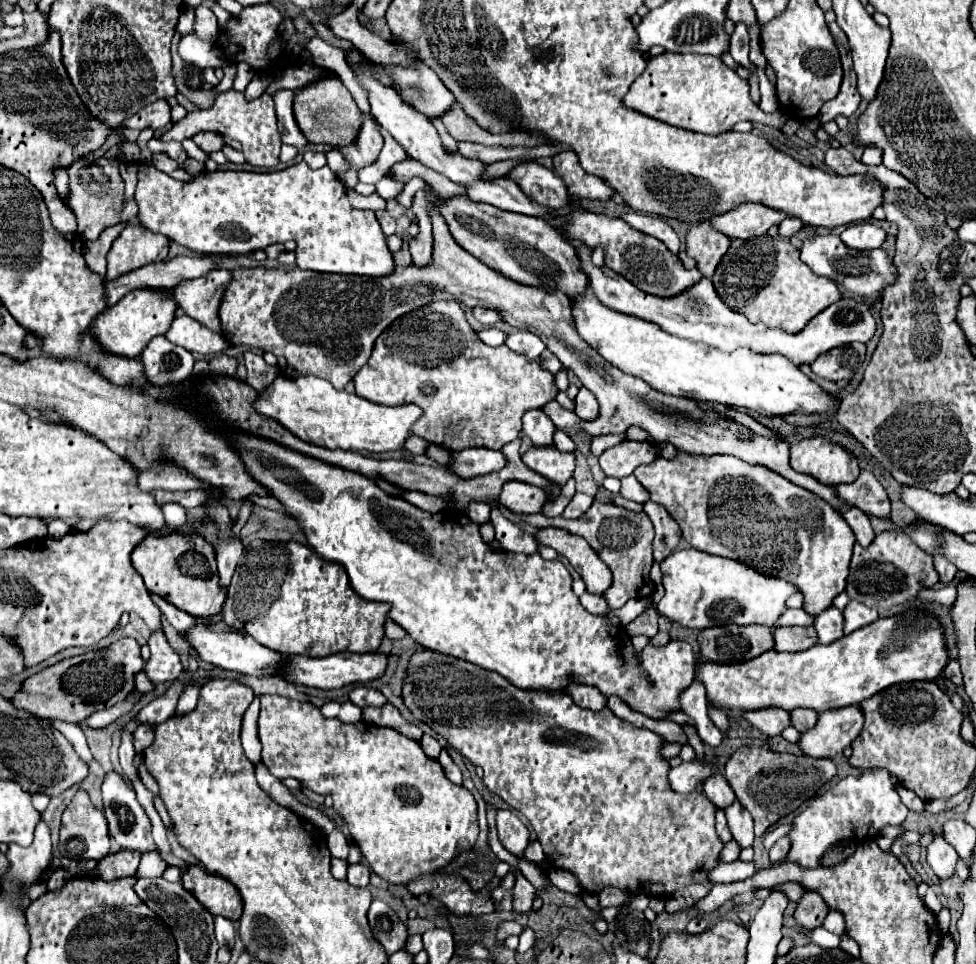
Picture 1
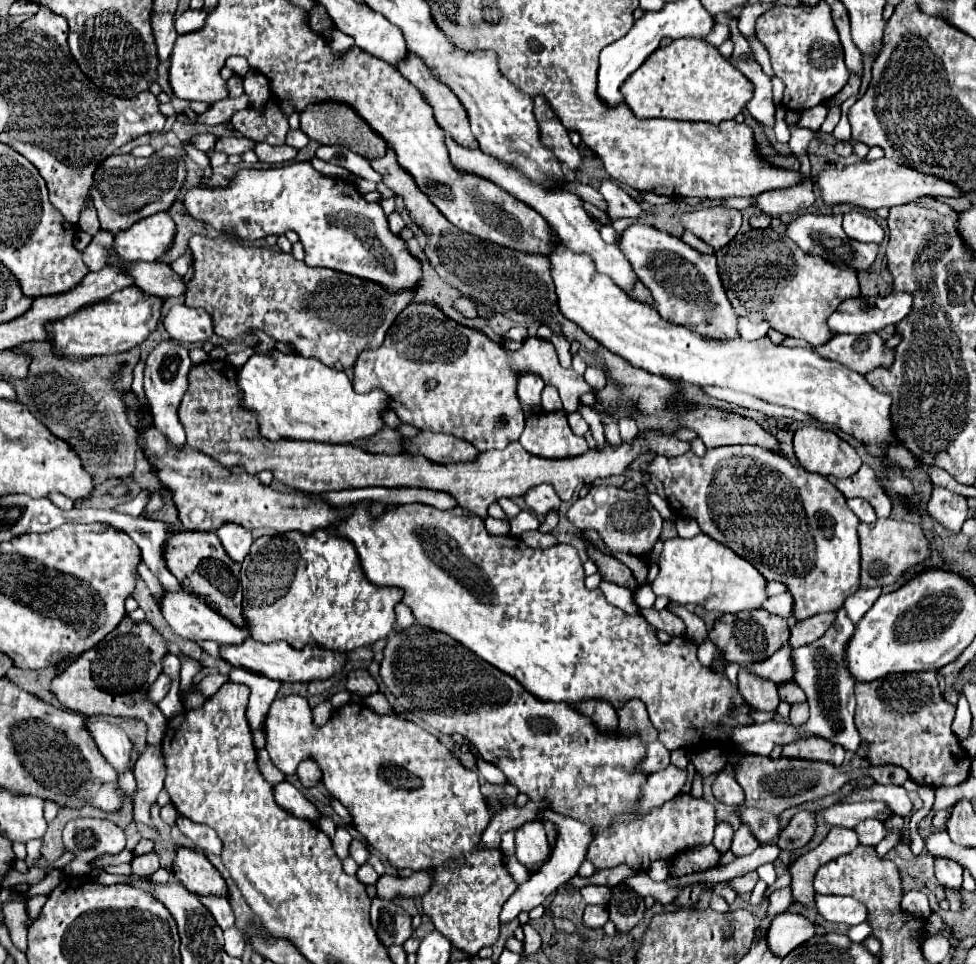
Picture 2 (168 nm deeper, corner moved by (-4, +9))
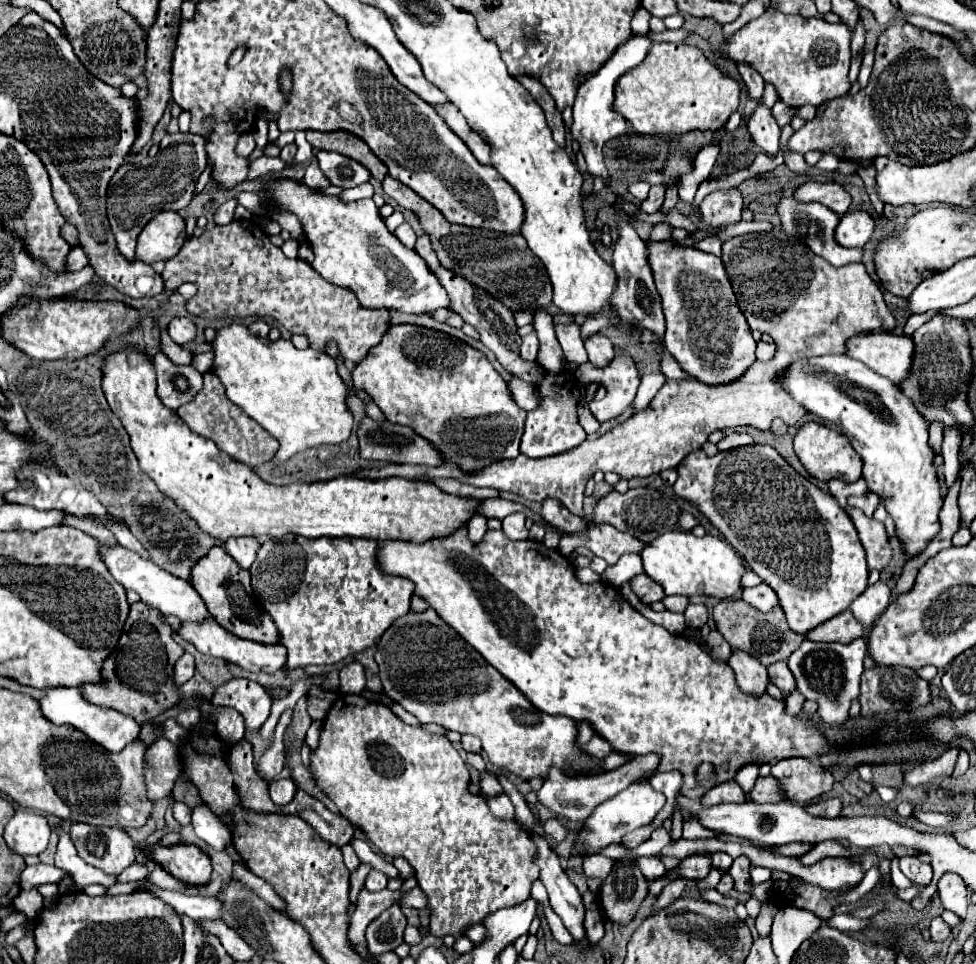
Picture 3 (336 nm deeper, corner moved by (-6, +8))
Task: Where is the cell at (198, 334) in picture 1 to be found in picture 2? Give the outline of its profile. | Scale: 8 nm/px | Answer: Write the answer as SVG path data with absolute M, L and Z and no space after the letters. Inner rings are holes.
M173 305L165 317L165 329L179 343L201 343L213 335L213 323L207 311Z

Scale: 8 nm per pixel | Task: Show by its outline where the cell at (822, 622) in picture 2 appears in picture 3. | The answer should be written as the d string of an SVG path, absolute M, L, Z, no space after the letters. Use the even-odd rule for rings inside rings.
M849 610L833 616L831 620L819 624L817 628L805 634L805 638L811 642L849 642L861 636L863 626L855 620L855 616Z

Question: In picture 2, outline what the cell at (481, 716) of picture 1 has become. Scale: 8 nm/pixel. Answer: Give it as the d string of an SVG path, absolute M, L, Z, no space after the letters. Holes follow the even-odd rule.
M419 623L391 633L383 649L381 679L405 711L415 713L439 733L465 735L477 745L485 761L494 762L495 757L495 765L521 793L527 793L531 801L551 799L553 811L595 825L595 837L589 845L587 859L597 869L629 865L635 871L645 873L653 861L671 859L689 847L709 845L713 839L713 829L717 825L715 807L705 799L683 795L671 799L671 803L665 803L641 819L631 813L645 779L645 775L633 773L645 751L645 745L637 735L599 735L599 731L591 727L589 719L583 719L583 715L579 715L569 703L539 701L513 677L479 659L475 653L445 633L433 631Z

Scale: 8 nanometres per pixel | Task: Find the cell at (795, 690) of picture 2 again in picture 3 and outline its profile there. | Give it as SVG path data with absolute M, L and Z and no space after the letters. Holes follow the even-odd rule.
M777 662L777 664L769 666L767 670L769 670L771 684L775 684L783 694L791 694L797 688L795 686L795 678L793 678L787 662Z

